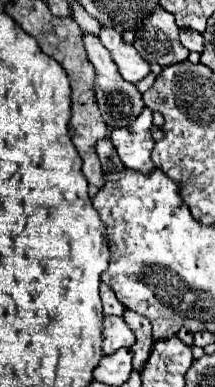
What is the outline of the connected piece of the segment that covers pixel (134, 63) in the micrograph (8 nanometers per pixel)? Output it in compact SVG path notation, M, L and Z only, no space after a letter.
M102 28L100 40L110 50L112 60L118 64L124 80L138 84L150 74L150 64L136 52L132 44L126 44L114 28Z

